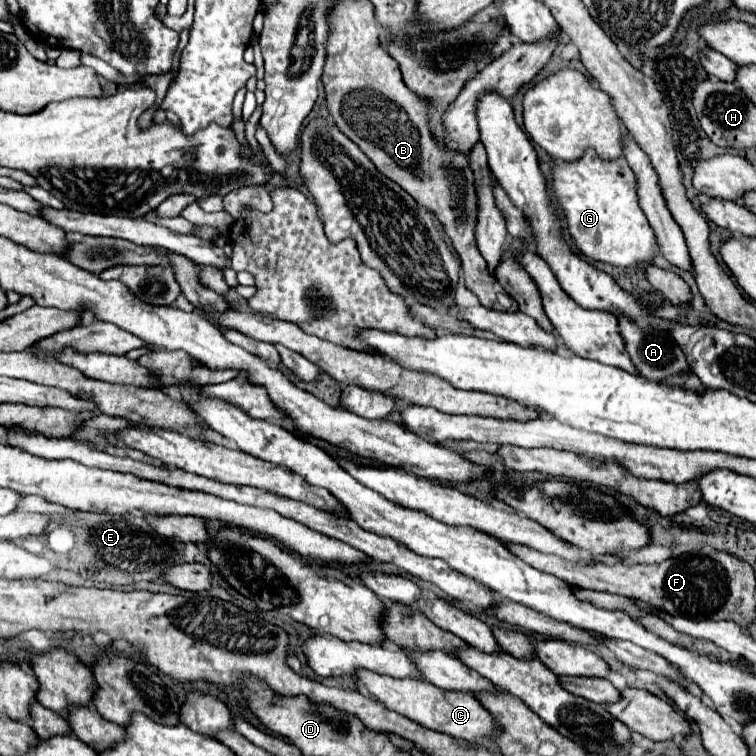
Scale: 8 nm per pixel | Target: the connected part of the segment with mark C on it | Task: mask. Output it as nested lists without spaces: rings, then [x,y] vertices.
[[[361,670],[361,674],[355,674],[355,680],[367,688],[371,698],[429,730],[437,730],[453,738],[463,738],[467,742],[475,742],[477,736],[491,738],[499,732],[491,714],[477,702],[473,694],[453,694],[453,690],[441,690],[423,678],[389,678],[373,674],[369,670]]]

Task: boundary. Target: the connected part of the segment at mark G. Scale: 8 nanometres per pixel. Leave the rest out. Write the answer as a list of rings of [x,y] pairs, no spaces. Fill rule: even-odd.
[[[587,148],[583,158],[567,164],[557,162],[553,166],[551,192],[559,204],[569,236],[587,258],[613,266],[645,266],[655,258],[657,240],[639,208],[635,174],[625,158],[603,160],[593,148]]]

